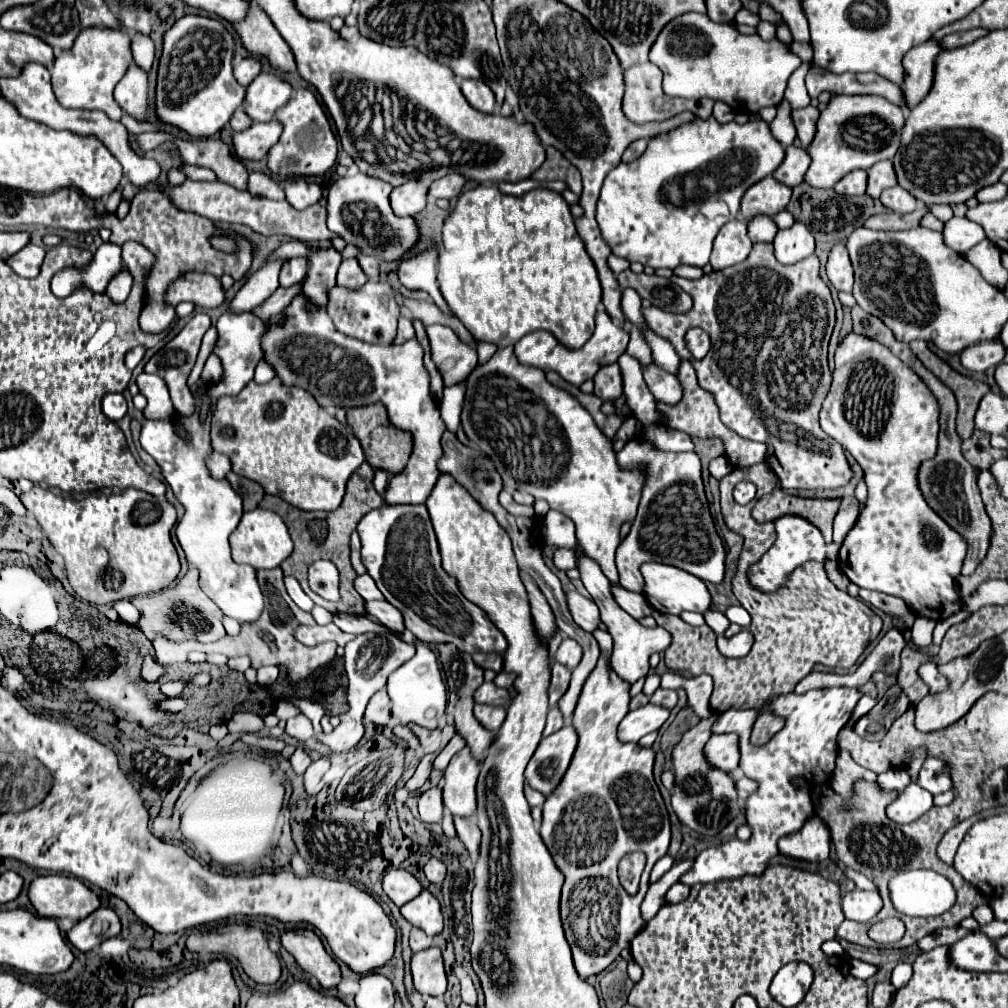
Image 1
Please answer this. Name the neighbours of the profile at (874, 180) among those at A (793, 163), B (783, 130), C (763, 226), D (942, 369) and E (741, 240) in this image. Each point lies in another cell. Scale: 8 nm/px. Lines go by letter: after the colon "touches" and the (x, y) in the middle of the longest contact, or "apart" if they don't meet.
A: apart
B: apart
C: apart
D: apart
E: apart

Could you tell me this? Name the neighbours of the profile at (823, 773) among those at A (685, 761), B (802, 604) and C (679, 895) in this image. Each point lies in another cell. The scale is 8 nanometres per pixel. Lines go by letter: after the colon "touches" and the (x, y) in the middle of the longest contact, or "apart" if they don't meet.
A: touches (711, 725)
B: touches (772, 736)
C: touches (684, 884)

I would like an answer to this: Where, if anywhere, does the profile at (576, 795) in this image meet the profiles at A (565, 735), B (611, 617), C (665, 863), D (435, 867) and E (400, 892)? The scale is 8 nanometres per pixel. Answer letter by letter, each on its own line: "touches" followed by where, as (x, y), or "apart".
A: touches (569, 761)
B: touches (609, 659)
C: touches (652, 867)
D: apart
E: apart

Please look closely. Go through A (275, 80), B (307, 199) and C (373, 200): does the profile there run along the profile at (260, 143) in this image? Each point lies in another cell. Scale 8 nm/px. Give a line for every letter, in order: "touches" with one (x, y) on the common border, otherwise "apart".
A: touches (264, 122)
B: apart
C: apart

